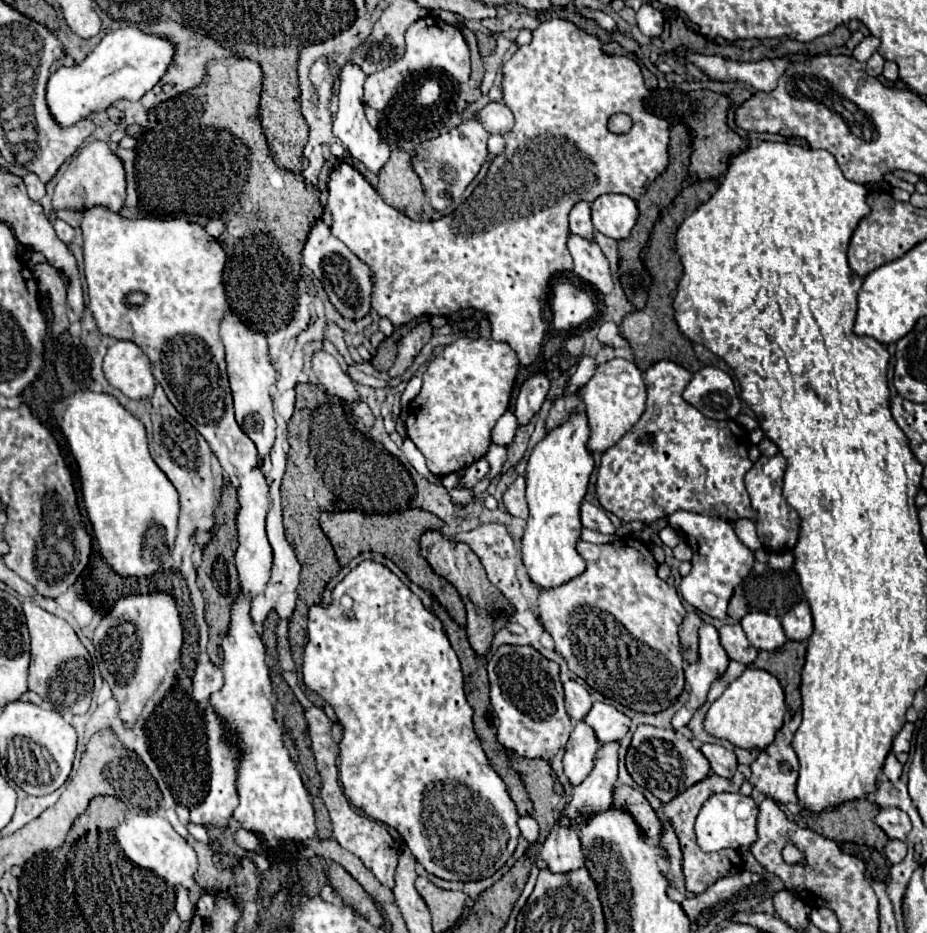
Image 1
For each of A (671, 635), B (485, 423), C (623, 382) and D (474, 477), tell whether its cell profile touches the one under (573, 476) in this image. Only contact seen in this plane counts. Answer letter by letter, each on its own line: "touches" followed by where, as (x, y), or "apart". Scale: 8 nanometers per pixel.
A: touches (576, 575)
B: apart
C: touches (589, 429)
D: apart

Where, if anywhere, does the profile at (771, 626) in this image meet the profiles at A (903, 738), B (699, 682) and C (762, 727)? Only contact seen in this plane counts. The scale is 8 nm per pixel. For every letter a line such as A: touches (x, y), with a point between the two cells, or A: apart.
A: apart
B: apart
C: apart

